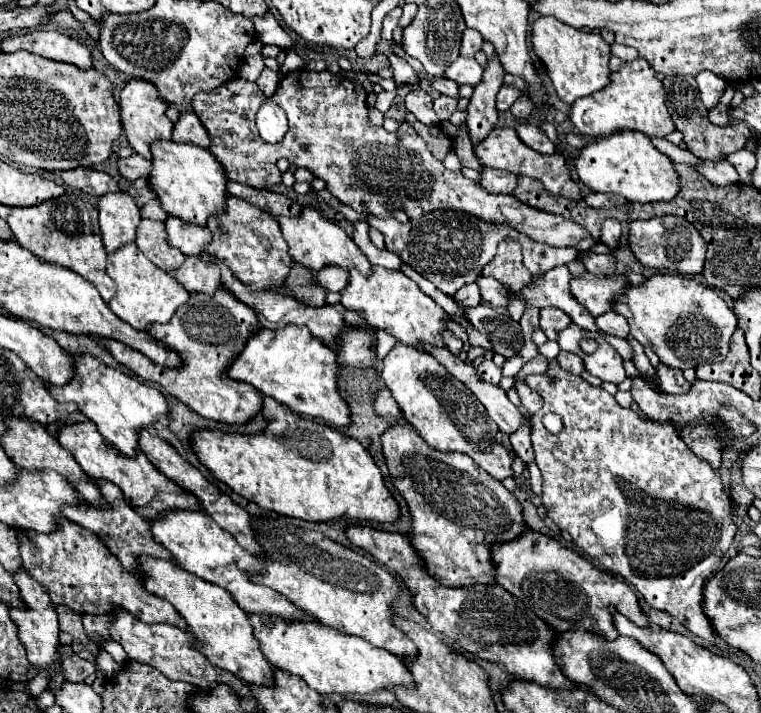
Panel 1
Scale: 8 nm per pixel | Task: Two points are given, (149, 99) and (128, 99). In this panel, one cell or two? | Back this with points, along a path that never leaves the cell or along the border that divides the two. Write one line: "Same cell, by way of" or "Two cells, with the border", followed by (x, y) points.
Same cell, by way of (137, 101)

